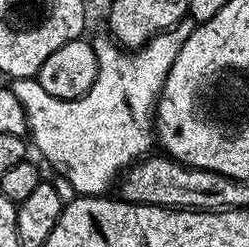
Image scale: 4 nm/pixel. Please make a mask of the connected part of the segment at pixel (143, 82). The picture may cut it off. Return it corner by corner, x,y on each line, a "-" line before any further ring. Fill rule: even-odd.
193,20
181,21
173,29
155,35
137,51
123,49
121,45
112,43
106,35
93,38
98,60
96,83
92,83
84,96
77,101
43,100
42,121
38,118
37,107
29,99
23,100
33,148
35,145
40,152
46,153
53,147
54,141
61,139
62,133
74,133
74,153
78,156
78,165
62,165
58,169
59,175
72,188
78,189
83,185
86,188
83,190
105,194
106,188
110,184
111,188
123,171
150,151
145,149
155,148
158,99
166,86
168,71
176,63
176,55
180,55
180,47
184,47
194,26
-
94,173
102,173
102,177
94,178

